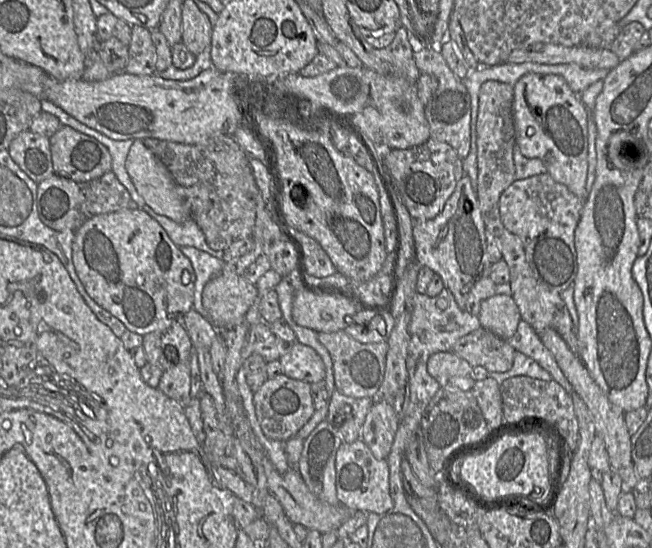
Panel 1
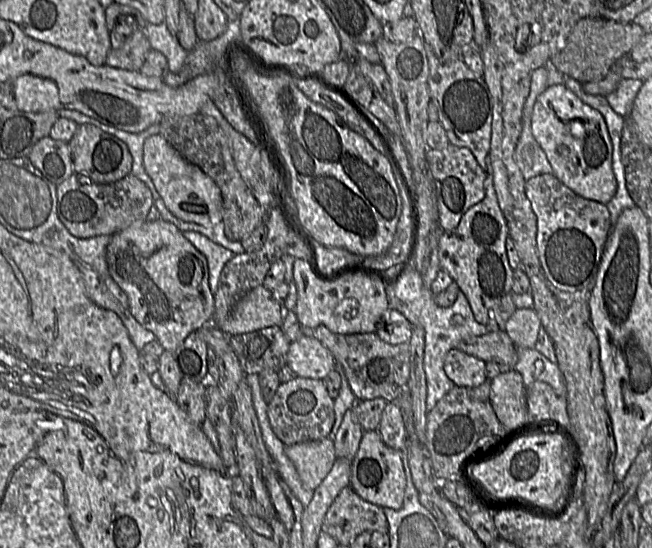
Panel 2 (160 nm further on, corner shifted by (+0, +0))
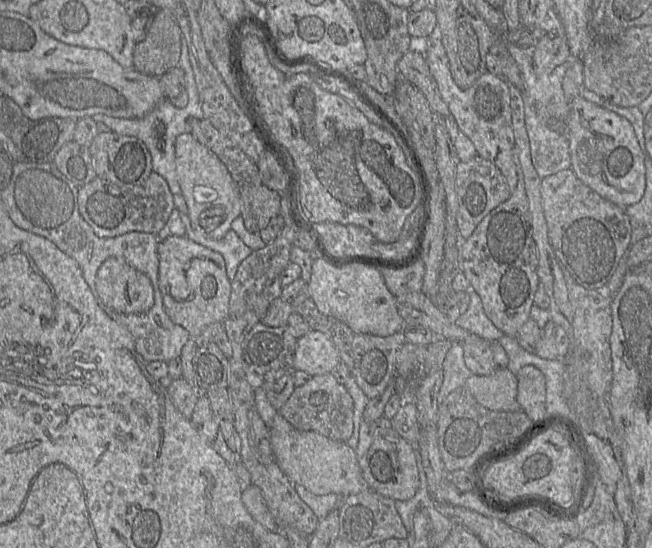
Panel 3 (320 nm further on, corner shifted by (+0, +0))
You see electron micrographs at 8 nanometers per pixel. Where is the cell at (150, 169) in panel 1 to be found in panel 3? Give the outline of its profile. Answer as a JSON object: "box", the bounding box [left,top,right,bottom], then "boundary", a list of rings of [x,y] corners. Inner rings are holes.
{"box":[174,133,241,238],"boundary":[[[183,133],[176,138],[174,162],[176,177],[192,227],[208,238],[223,238],[231,230],[231,223],[241,214],[239,192],[227,168],[190,133]]]}

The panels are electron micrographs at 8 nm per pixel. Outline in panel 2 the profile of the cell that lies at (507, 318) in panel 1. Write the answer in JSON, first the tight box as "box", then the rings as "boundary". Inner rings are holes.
{"box":[505,308,541,348],"boundary":[[[518,308],[507,320],[505,333],[515,347],[534,348],[541,328],[541,321],[533,309]]]}

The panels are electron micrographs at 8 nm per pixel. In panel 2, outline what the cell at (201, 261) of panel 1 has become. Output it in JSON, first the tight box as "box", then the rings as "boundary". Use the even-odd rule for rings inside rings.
{"box":[183,231,235,294],"boundary":[[[186,231],[183,232],[183,235],[205,256],[209,270],[209,285],[214,294],[224,265],[233,258],[235,254],[198,232]]]}

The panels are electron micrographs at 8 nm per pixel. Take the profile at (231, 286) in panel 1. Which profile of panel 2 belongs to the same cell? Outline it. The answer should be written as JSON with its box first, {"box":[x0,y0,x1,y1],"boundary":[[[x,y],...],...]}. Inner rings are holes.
{"box":[216,285,287,335],"boundary":[[[260,285],[244,295],[234,306],[223,325],[216,325],[226,335],[247,333],[265,327],[281,325],[287,311],[283,303],[274,299],[270,290]]]}

